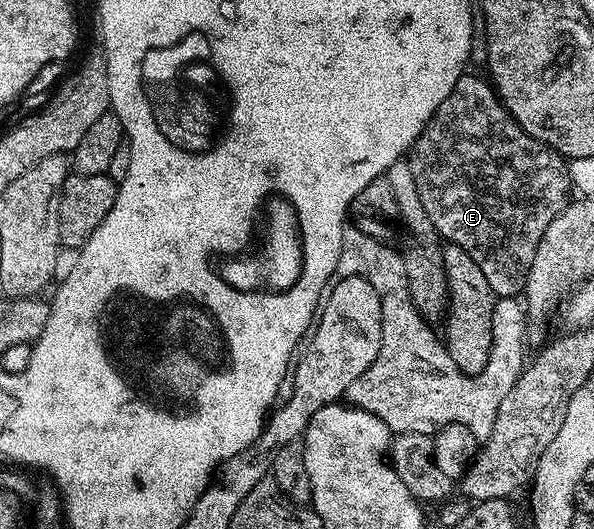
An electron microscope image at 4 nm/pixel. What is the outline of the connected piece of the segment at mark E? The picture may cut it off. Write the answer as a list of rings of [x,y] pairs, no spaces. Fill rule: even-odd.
[[[464,75],[461,79],[457,79],[457,83],[453,87],[453,91],[449,91],[445,103],[441,103],[441,107],[437,107],[437,111],[427,120],[427,125],[421,131],[421,135],[415,140],[409,153],[409,160],[417,183],[417,195],[421,195],[421,203],[425,203],[425,211],[429,211],[429,219],[433,219],[440,238],[444,242],[461,247],[471,256],[473,263],[477,263],[477,267],[481,267],[481,275],[485,275],[485,279],[489,279],[489,287],[496,295],[514,297],[524,292],[526,277],[529,275],[529,269],[533,264],[537,245],[541,242],[541,237],[545,234],[545,229],[549,223],[552,223],[554,217],[569,204],[573,186],[569,165],[563,154],[558,153],[557,150],[543,141],[530,137],[515,121],[515,118],[508,113],[507,108],[499,100],[499,94],[486,80],[484,81],[479,77],[471,77],[471,75]]]

